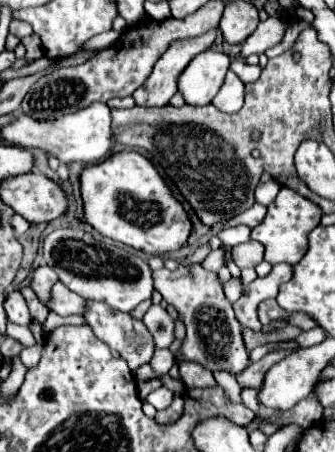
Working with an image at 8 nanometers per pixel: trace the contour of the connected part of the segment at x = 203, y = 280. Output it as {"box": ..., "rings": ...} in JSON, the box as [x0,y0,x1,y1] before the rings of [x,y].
{"box":[153,264,249,372],"rings":[[[199,264],[185,268],[179,266],[175,272],[161,268],[153,272],[155,290],[163,294],[163,298],[177,308],[177,312],[185,318],[187,336],[183,340],[183,348],[175,356],[175,364],[181,361],[195,361],[209,370],[227,370],[241,372],[249,364],[249,354],[243,344],[241,324],[237,322],[231,302],[223,294],[223,284],[213,272],[203,270]]]}

